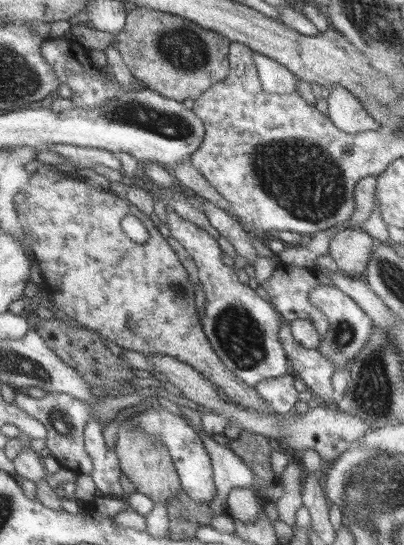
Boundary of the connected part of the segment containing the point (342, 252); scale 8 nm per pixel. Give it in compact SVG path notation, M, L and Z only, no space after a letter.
M342 229L329 240L328 254L336 261L339 270L345 275L351 277L361 276L362 272L367 269L370 264L371 256L378 244L378 240L368 235L364 230L360 229Z

